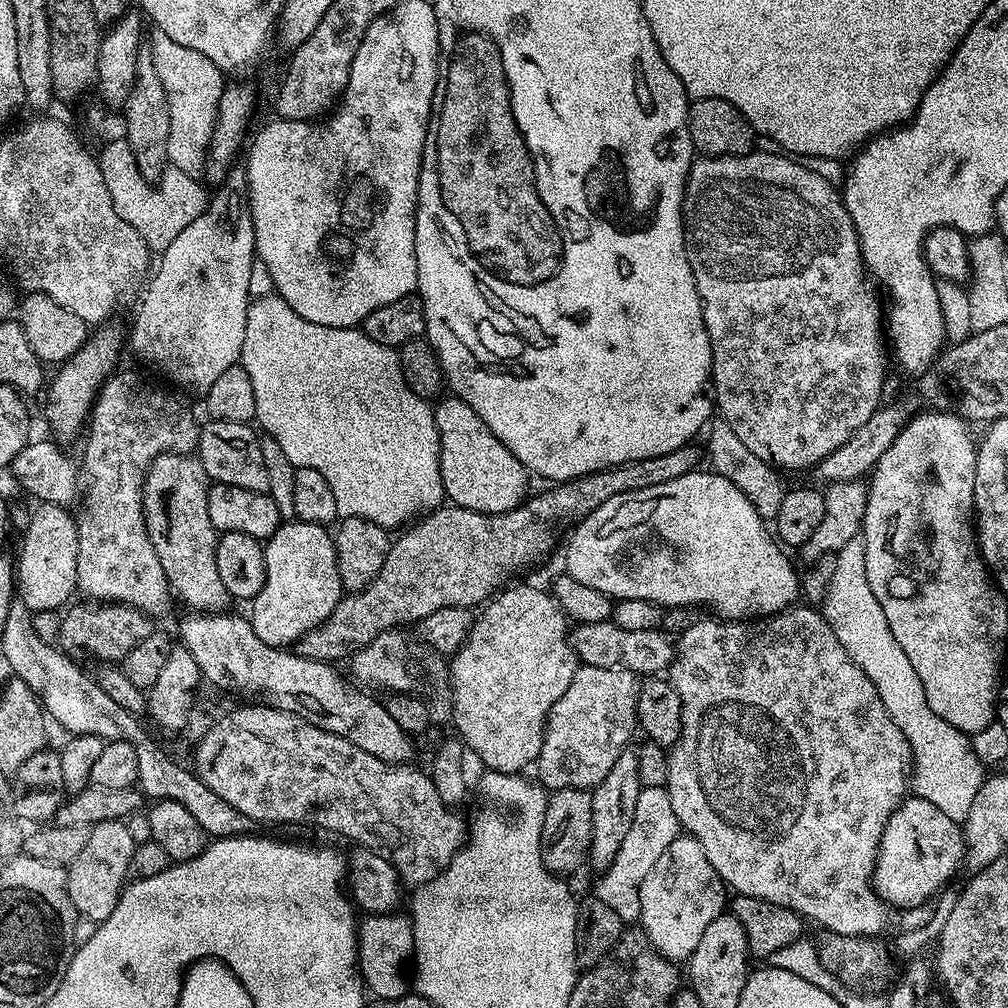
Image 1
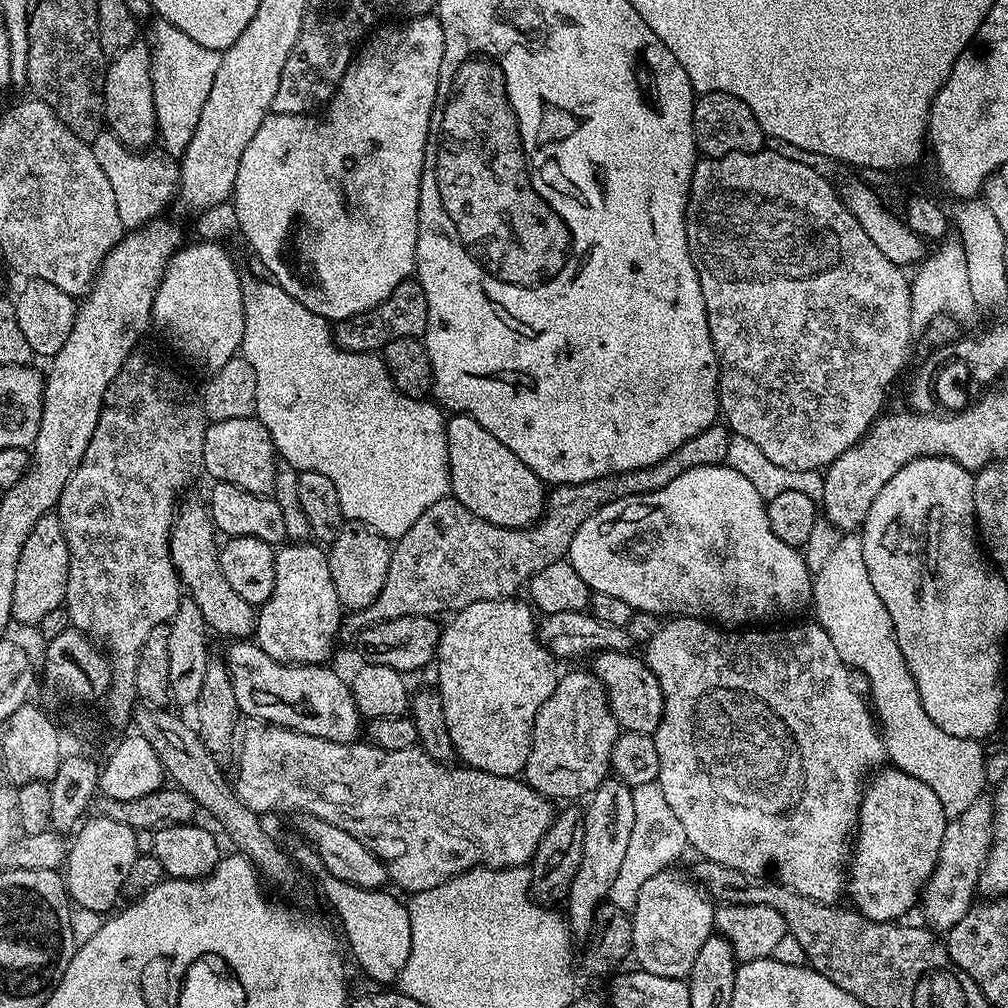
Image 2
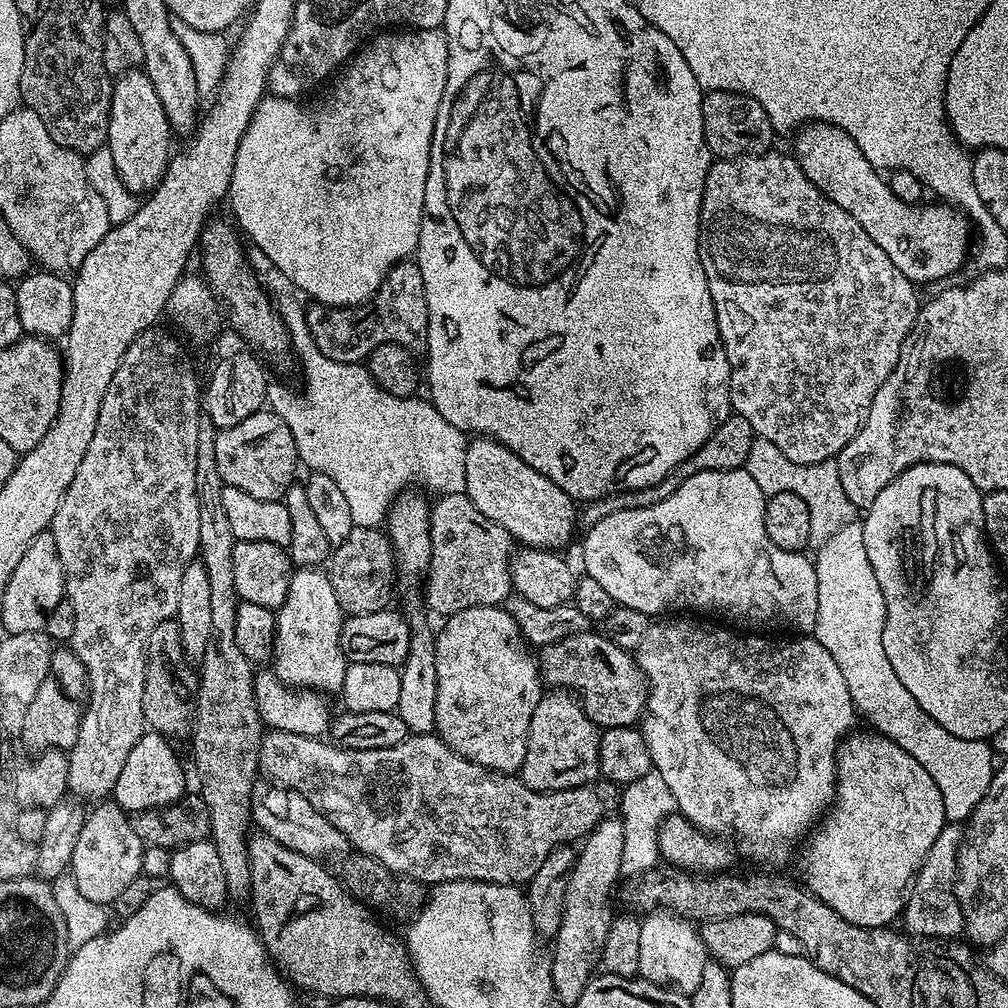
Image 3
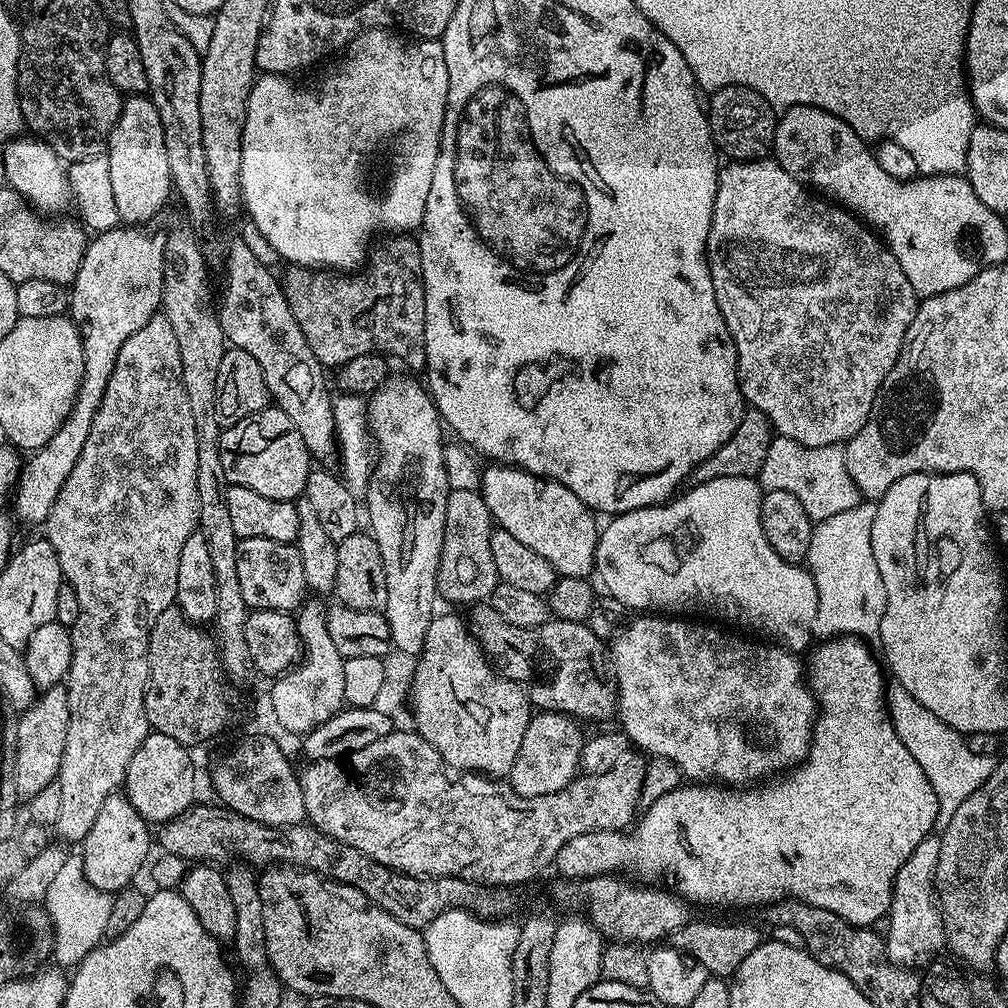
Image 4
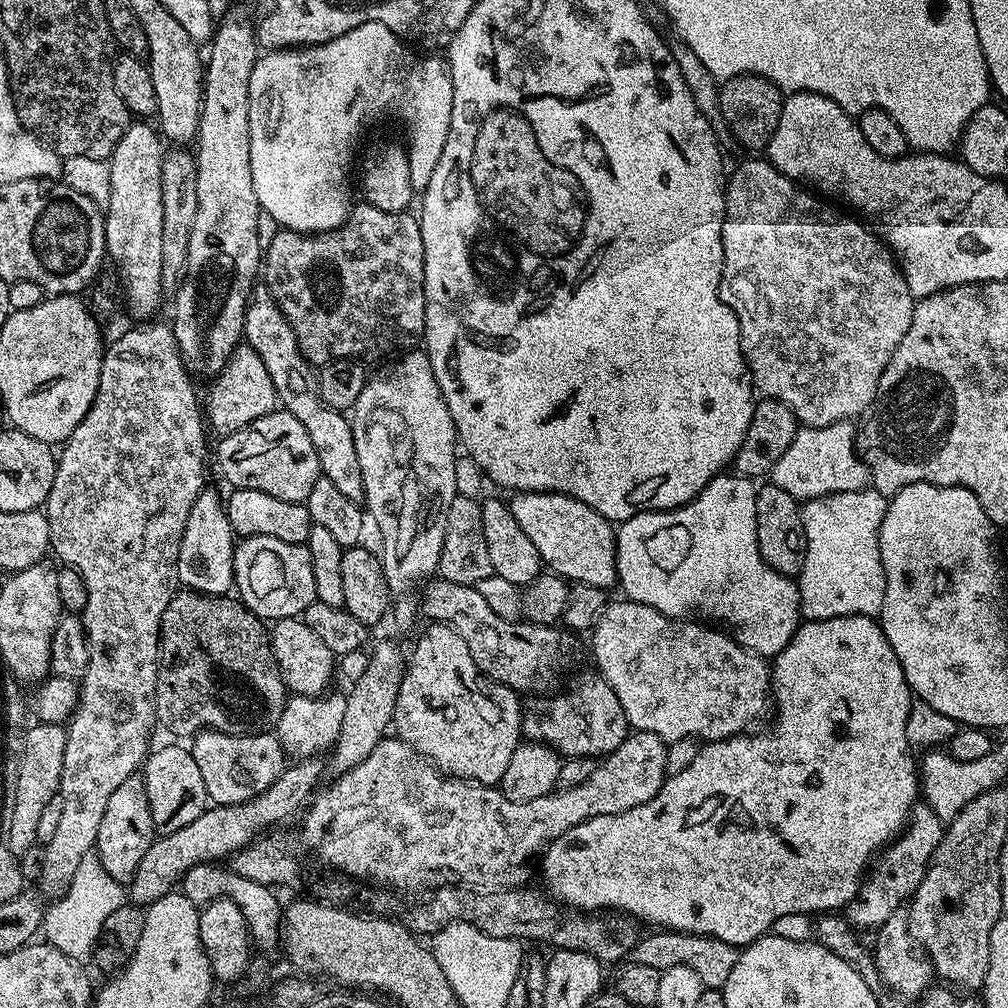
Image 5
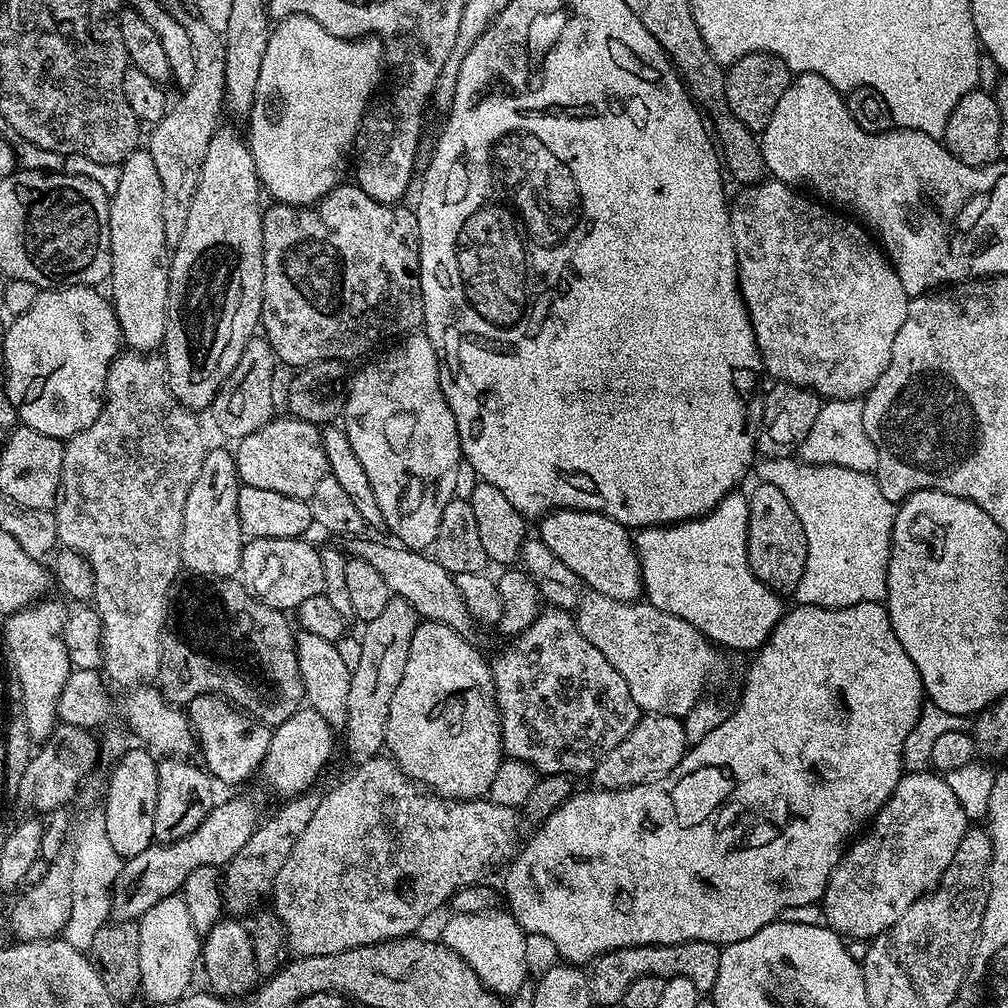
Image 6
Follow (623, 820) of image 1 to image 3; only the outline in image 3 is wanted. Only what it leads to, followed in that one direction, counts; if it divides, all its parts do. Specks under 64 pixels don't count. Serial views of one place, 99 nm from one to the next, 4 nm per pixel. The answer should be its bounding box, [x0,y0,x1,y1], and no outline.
[552,815,624,1006]

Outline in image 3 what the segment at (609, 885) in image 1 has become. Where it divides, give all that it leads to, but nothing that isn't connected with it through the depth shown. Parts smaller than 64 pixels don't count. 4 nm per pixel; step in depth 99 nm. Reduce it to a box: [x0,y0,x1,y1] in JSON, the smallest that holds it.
[618,770,677,877]

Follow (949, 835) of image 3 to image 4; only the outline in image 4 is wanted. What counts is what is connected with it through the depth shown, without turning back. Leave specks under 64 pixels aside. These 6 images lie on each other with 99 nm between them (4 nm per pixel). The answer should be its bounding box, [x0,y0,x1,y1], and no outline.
[883,834,944,968]

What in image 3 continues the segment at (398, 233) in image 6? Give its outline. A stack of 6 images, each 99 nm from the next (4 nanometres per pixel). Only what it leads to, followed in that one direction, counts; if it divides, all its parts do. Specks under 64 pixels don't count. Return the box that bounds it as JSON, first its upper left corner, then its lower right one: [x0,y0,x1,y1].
[307,259,427,364]

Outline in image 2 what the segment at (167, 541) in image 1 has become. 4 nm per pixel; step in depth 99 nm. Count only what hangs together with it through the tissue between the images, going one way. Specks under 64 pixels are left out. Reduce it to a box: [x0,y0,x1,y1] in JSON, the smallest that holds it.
[168,499,257,641]

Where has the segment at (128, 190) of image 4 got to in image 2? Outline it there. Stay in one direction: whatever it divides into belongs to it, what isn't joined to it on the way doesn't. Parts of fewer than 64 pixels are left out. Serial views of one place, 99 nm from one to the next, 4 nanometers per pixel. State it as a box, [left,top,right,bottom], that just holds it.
[104,38,157,150]

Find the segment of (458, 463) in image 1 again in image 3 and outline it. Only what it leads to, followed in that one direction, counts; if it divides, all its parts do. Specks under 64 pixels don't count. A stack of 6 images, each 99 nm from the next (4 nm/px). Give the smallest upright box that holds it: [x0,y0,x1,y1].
[463,439,578,550]

